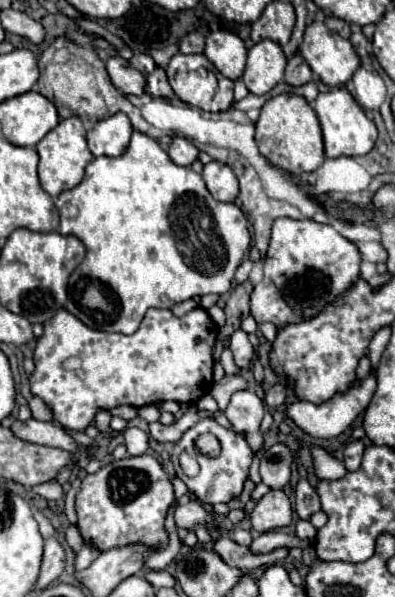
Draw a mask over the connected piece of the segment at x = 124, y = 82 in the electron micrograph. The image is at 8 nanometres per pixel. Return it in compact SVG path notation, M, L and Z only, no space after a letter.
M114 56L106 62L108 74L112 78L112 84L124 92L124 94L136 94L142 96L146 92L146 76L138 72L128 60Z

